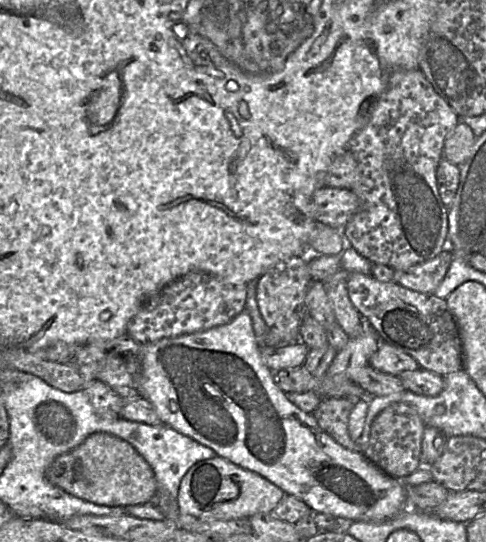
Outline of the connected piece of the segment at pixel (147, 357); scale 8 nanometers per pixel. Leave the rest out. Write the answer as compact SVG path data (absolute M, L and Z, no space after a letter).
M246 309L227 324L142 344L137 358L140 370L135 377L135 388L153 405L164 425L211 448L218 456L261 475L285 494L302 500L313 512L351 521L381 522L407 507L406 485L383 473L361 453L338 444L320 428L312 413L299 409L275 384L273 371L261 358L259 341Z

